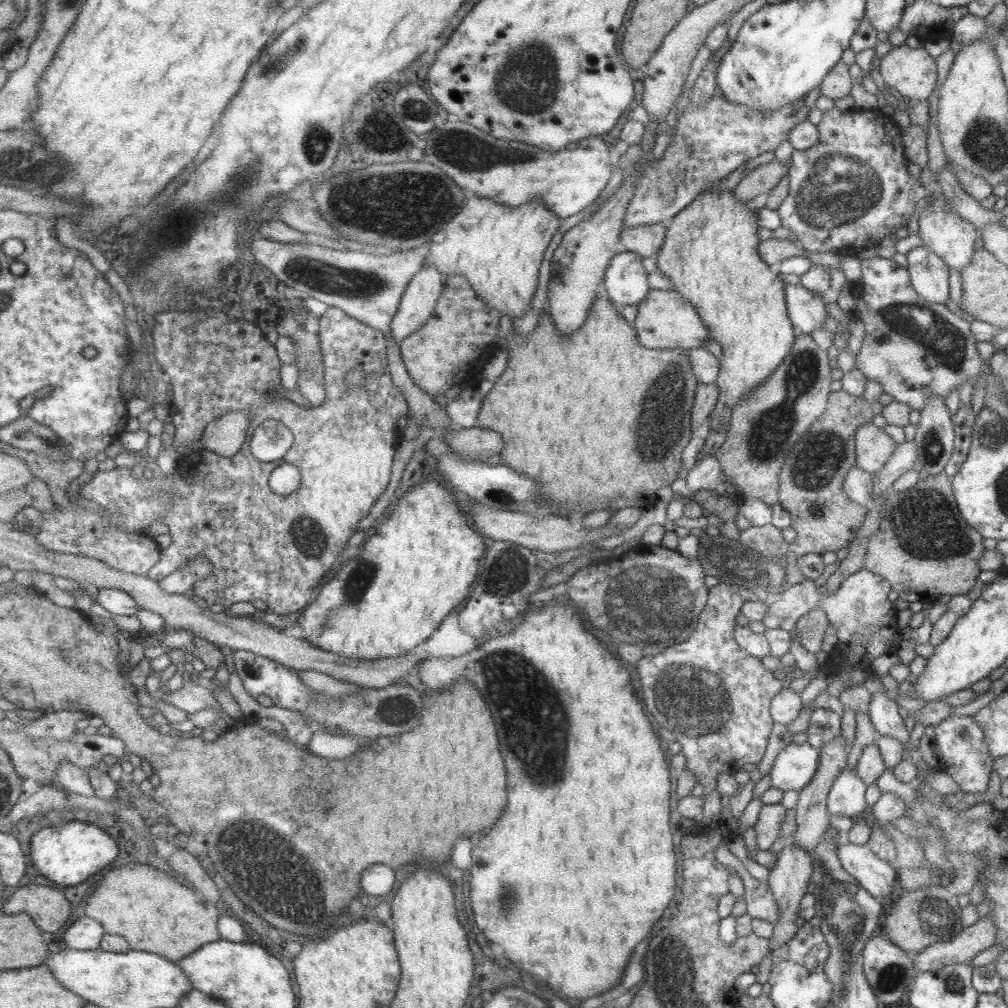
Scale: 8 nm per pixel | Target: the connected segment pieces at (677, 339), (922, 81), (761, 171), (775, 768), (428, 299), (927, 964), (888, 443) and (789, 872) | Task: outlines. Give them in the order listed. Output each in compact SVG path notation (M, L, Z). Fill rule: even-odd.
M649 289L649 292L637 304L637 314L632 324L638 342L647 349L703 347L703 343L711 339L696 310L673 290Z
M905 44L891 47L891 50L879 59L878 72L886 87L894 88L902 97L914 103L929 98L938 83L934 58L923 47L910 48Z
M776 160L769 161L767 164L760 164L755 169L747 172L732 189L732 196L741 202L751 200L754 196L761 193L768 193L780 178L788 173L788 162L781 164Z
M790 743L773 759L768 772L771 787L779 790L800 790L815 772L819 749L807 743Z
M425 266L410 282L403 295L399 310L392 322L392 336L402 343L428 324L436 311L446 282L445 275L436 268Z
M986 915L972 926L964 927L951 939L931 944L915 954L913 968L918 973L927 973L943 966L971 962L977 953L993 946L993 940L993 918Z
M871 423L859 426L855 432L855 467L861 468L867 474L877 474L883 468L896 448L896 443Z
M788 842L778 852L775 857L773 868L768 871L768 887L775 899L775 905L777 905L777 922L773 924L773 934L770 938L770 950L775 947L779 947L781 944L789 941L797 933L797 915L799 909L799 902L803 895L807 892L807 884L810 882L810 874L812 873L812 857L792 845L792 842Z

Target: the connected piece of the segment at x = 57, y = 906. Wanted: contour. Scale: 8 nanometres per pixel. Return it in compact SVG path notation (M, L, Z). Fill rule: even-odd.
M22 886L2 906L2 914L29 914L41 931L56 933L73 912L71 902L63 892L49 886Z

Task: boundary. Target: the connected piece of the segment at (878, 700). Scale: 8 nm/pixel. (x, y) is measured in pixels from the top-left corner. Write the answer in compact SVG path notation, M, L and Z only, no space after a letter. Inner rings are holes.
M885 690L877 691L870 696L869 708L867 708L867 715L870 718L870 722L873 725L875 732L882 734L886 737L896 738L902 744L902 750L904 750L904 744L908 739L909 733L905 731L903 721L897 713L897 705L893 700L890 700L889 693Z

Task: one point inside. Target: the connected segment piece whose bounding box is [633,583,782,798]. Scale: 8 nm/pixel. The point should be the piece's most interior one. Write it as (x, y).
(715, 697)

